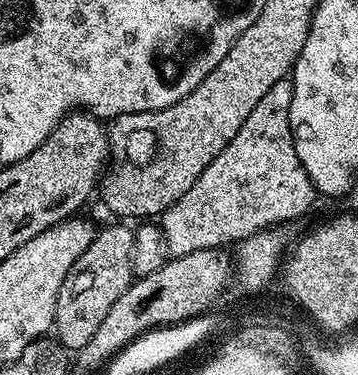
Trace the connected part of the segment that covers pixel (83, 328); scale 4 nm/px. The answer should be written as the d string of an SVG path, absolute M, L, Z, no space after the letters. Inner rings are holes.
M115 224L96 233L93 244L81 252L73 268L61 284L55 309L53 334L62 346L78 348L89 344L93 332L101 328L101 320L113 308L113 300L130 288L133 281L133 255L135 252L135 231L130 225Z

